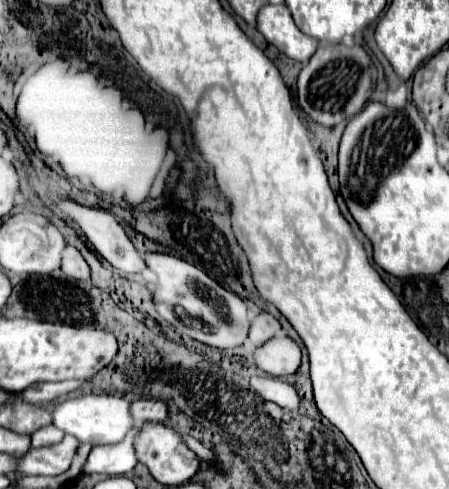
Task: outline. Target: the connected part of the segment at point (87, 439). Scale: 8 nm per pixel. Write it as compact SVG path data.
M81 395L67 399L55 407L53 425L81 443L105 445L105 443L121 441L125 433L133 427L133 421L129 415L129 403L125 399L115 395Z

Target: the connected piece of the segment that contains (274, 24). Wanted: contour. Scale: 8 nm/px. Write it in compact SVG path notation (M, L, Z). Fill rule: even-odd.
M265 5L257 13L257 31L287 57L307 65L317 49L317 41L303 35L285 5Z

